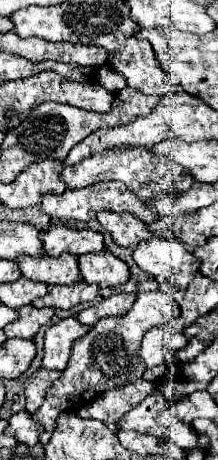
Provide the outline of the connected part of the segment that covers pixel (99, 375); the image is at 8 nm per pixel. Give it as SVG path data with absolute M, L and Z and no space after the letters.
M149 291L149 293L139 293L135 305L125 315L105 317L97 321L85 337L73 343L73 353L65 371L51 385L51 389L47 389L45 401L33 413L33 419L39 421L45 433L53 433L61 411L77 411L79 407L95 399L95 395L115 387L123 387L127 383L133 383L135 379L141 379L145 365L139 357L139 343L145 331L155 325L171 323L177 317L179 317L179 307L169 295L161 291Z

